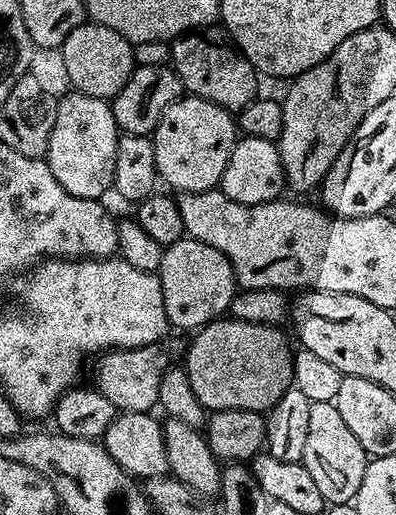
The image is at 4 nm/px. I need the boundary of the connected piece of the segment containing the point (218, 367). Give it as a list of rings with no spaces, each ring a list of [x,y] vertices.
[[[217,320],[195,331],[192,343],[188,346],[188,379],[194,396],[204,405],[205,411],[217,410],[258,410],[267,412],[274,403],[292,386],[293,347],[288,347],[284,334],[276,326],[263,326],[257,322],[239,320]]]

